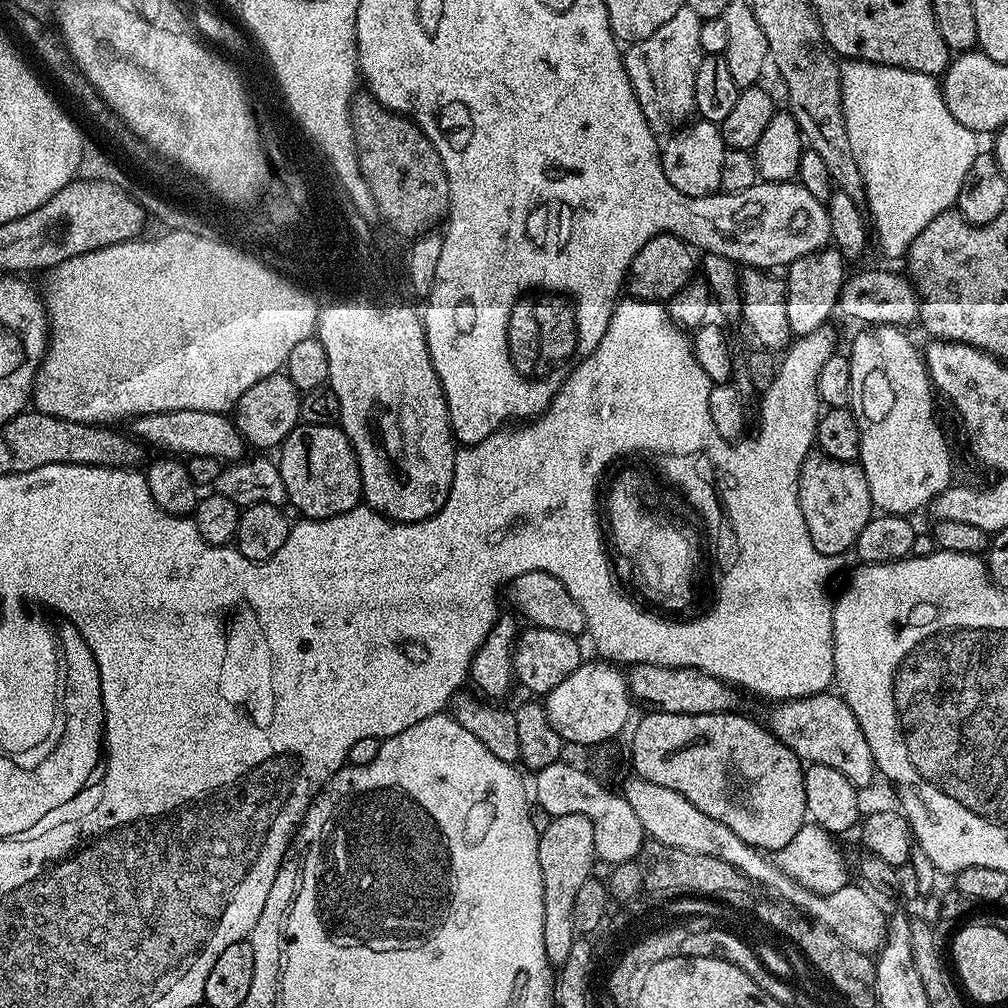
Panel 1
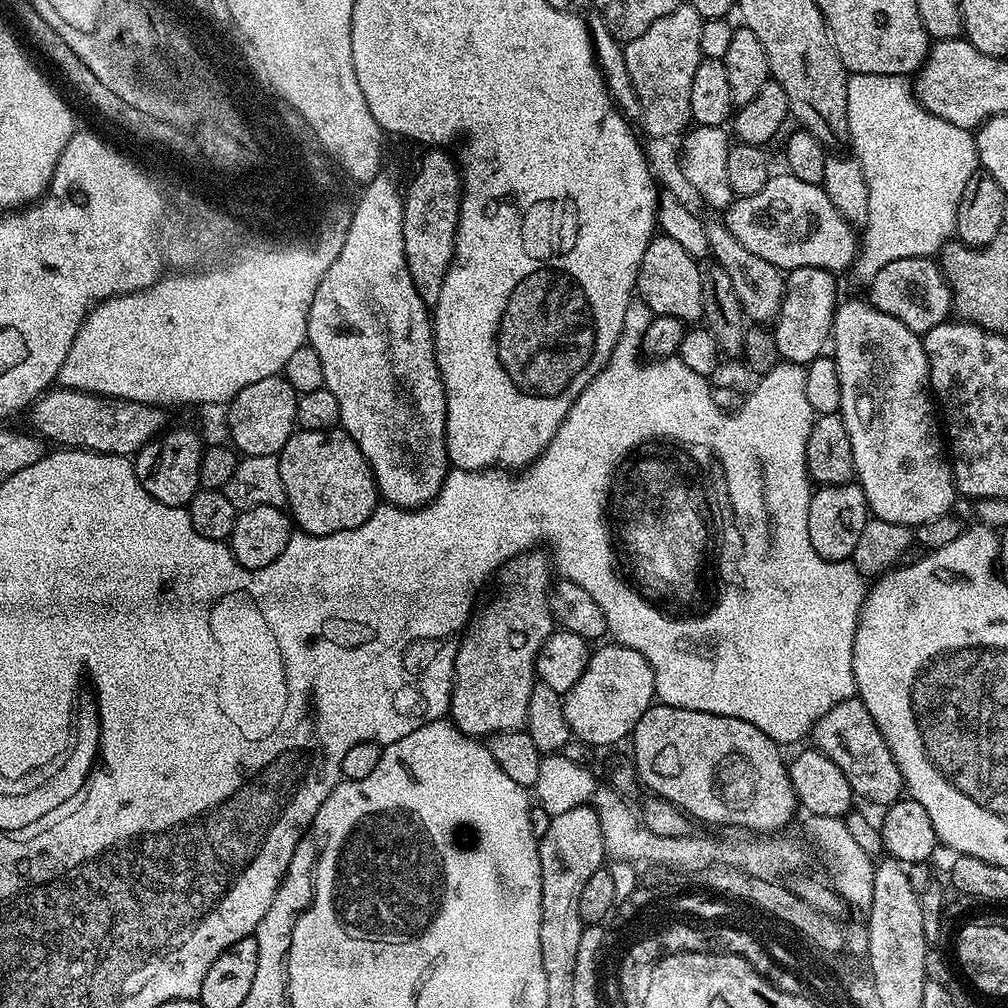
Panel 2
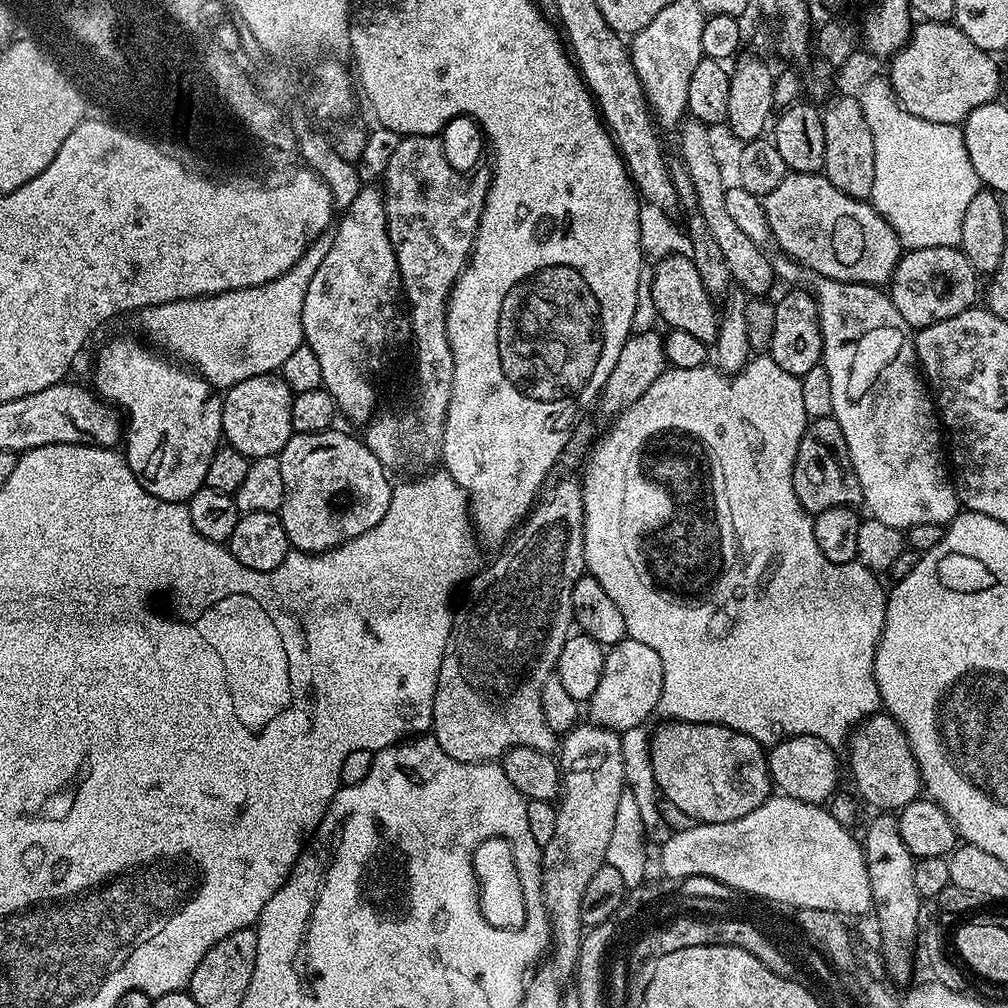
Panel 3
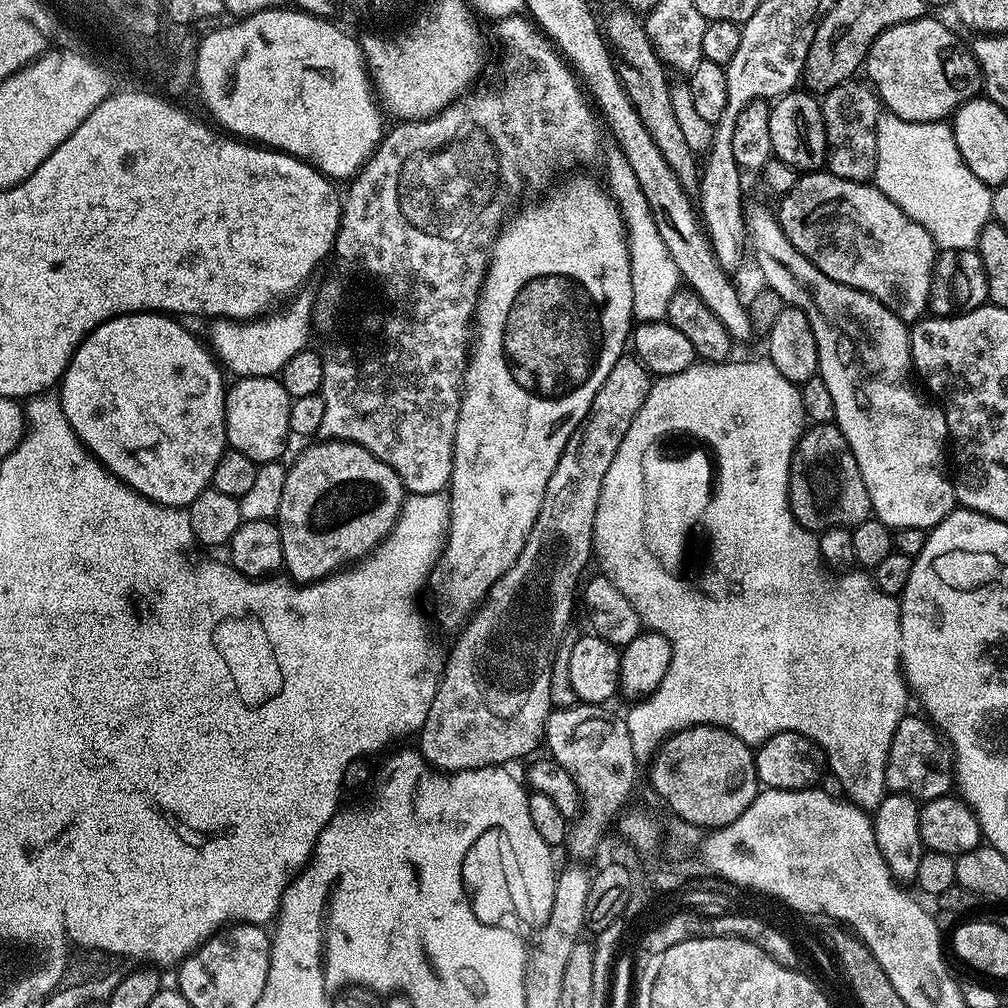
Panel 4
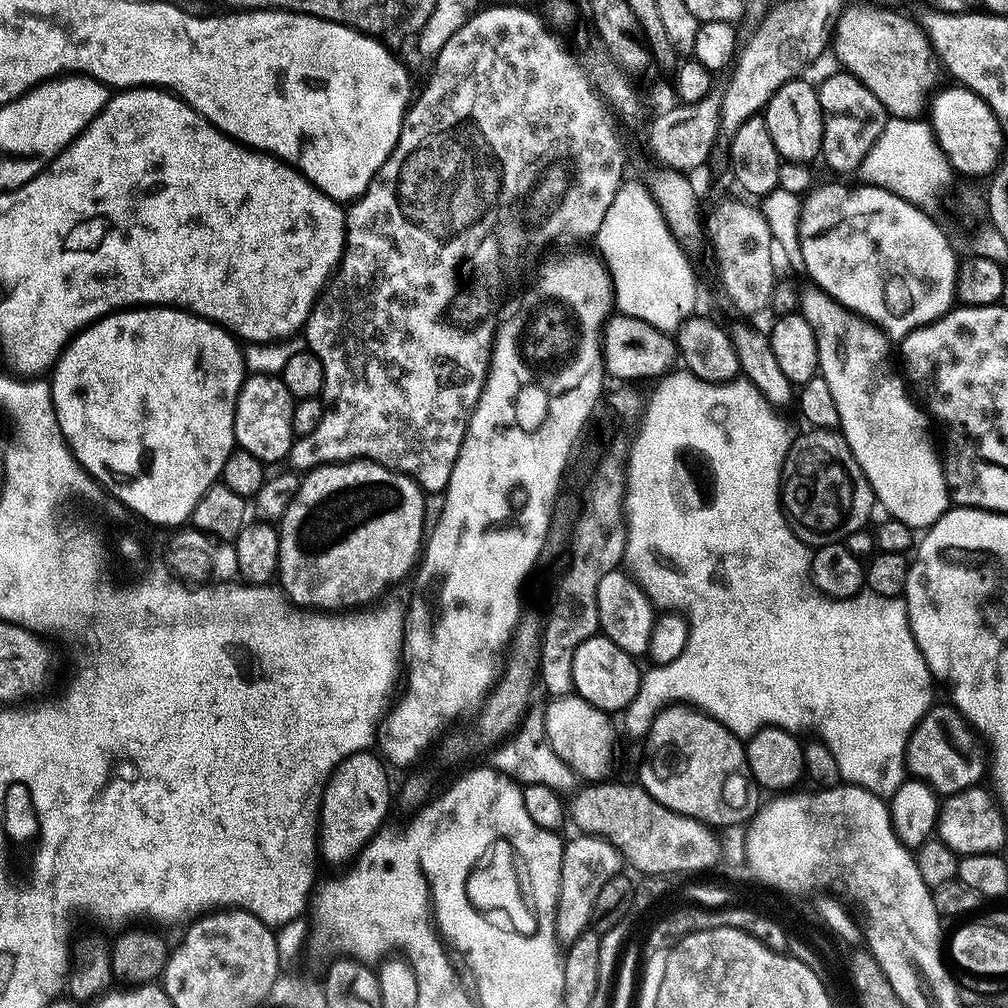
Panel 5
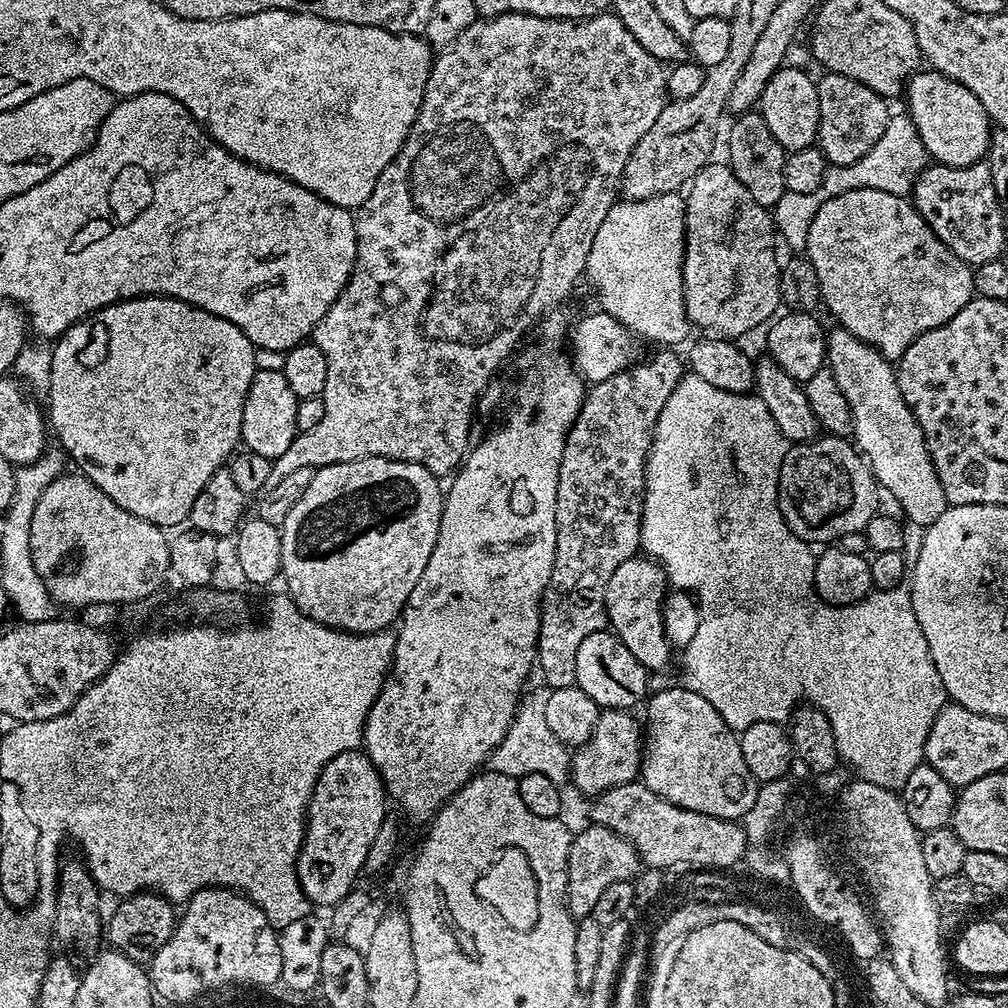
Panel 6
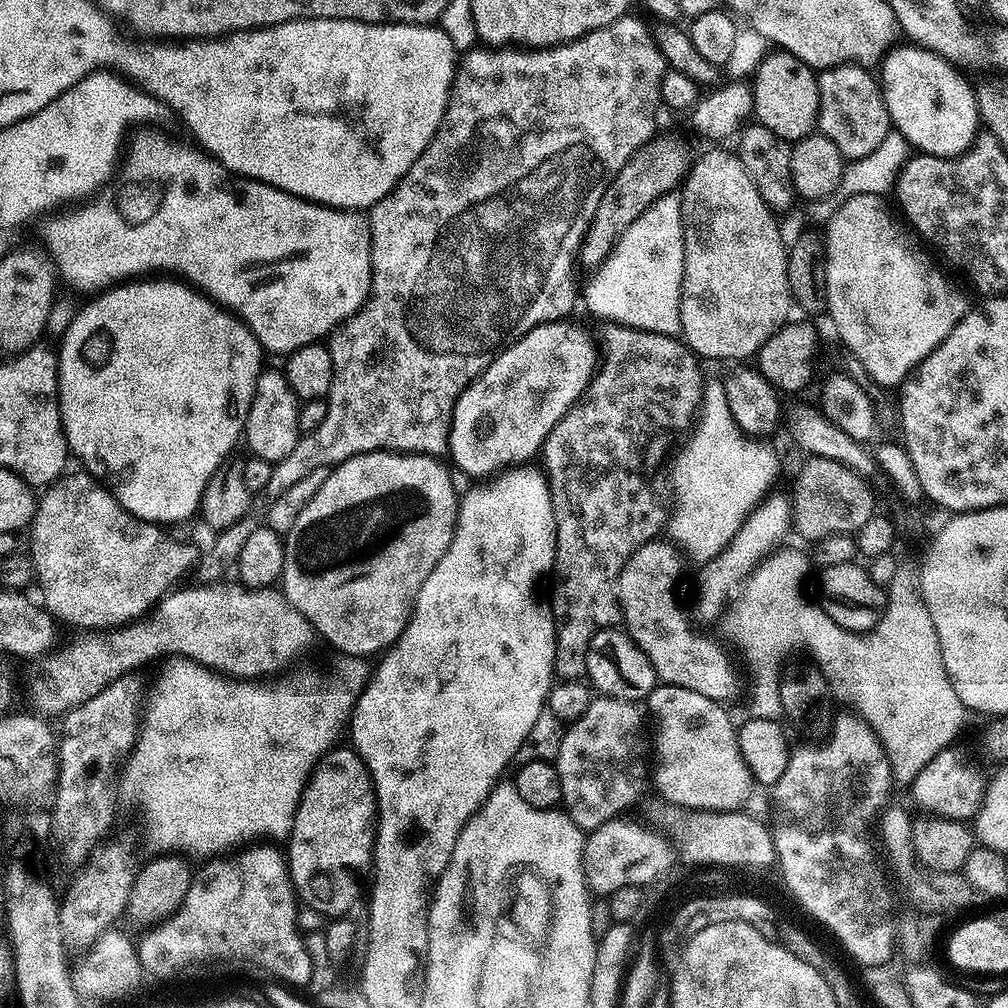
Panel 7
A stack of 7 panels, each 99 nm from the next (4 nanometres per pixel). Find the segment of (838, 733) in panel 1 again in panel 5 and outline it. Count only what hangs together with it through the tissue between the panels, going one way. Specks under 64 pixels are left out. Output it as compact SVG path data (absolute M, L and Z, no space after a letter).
M933 703L927 714L910 734L904 751L907 771L917 780L923 780L941 797L952 796L967 788L975 788L986 776L986 752L971 724L956 711L951 703Z

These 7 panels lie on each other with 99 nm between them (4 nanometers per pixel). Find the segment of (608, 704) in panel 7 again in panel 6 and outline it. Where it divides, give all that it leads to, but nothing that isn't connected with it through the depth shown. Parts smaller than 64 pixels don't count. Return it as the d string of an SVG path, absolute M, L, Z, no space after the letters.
M610 708L601 711L598 722L592 731L592 737L587 744L577 747L571 753L571 777L570 784L580 792L585 792L588 798L600 796L606 790L614 786L633 783L640 776L642 763L642 724L632 717L631 711L622 708Z

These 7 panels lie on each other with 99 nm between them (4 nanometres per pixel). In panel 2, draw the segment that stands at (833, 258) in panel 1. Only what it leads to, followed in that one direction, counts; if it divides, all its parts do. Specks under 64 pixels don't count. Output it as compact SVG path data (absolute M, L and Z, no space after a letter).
M818 266L793 268L787 273L782 306L774 321L774 335L781 361L807 366L829 347L832 319L838 303L836 280L833 273Z

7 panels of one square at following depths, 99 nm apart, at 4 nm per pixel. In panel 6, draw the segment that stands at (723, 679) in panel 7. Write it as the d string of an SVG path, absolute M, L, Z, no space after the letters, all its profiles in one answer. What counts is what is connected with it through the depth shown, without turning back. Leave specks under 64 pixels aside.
M637 554L631 556L614 574L610 574L608 584L604 588L604 605L608 611L608 628L642 662L649 673L656 674L668 664L668 659L674 655L674 649L669 644L664 633L662 622L662 606L666 595L666 577L664 569L655 560Z

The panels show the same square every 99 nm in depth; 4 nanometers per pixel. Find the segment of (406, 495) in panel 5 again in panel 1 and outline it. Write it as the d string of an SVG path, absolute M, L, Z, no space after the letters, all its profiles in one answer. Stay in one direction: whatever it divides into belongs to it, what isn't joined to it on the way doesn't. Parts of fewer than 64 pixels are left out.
M303 422L284 439L278 449L278 463L282 482L288 491L287 503L300 511L301 517L309 520L329 520L338 514L354 510L362 500L362 478L360 464L356 460L356 451L348 441L348 435L336 424L330 426L310 426Z

